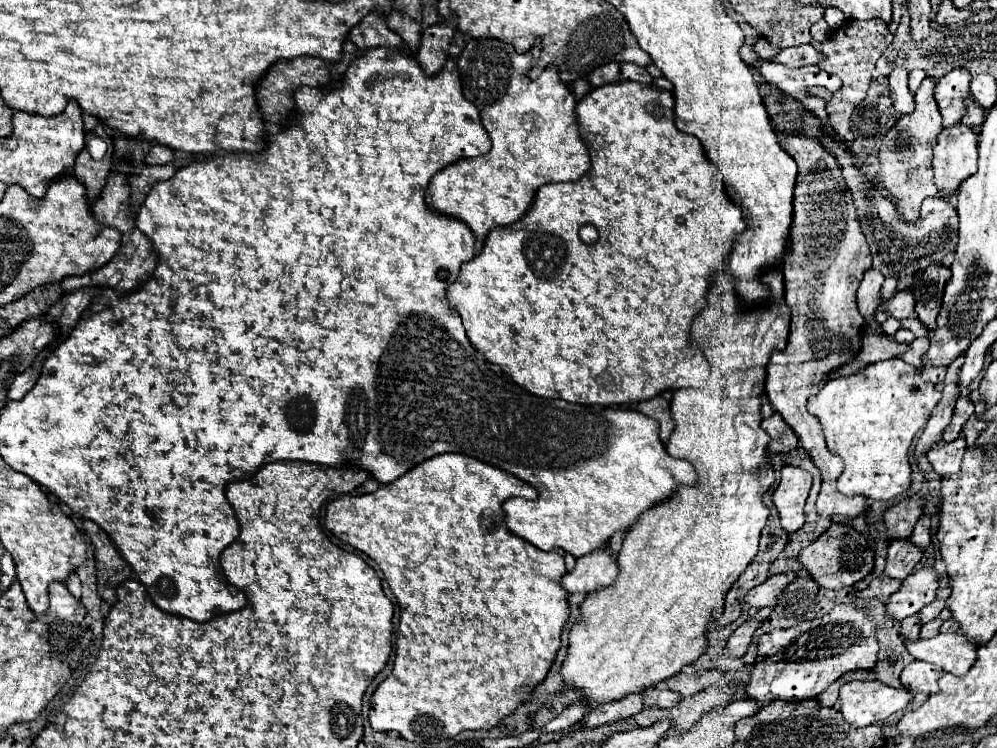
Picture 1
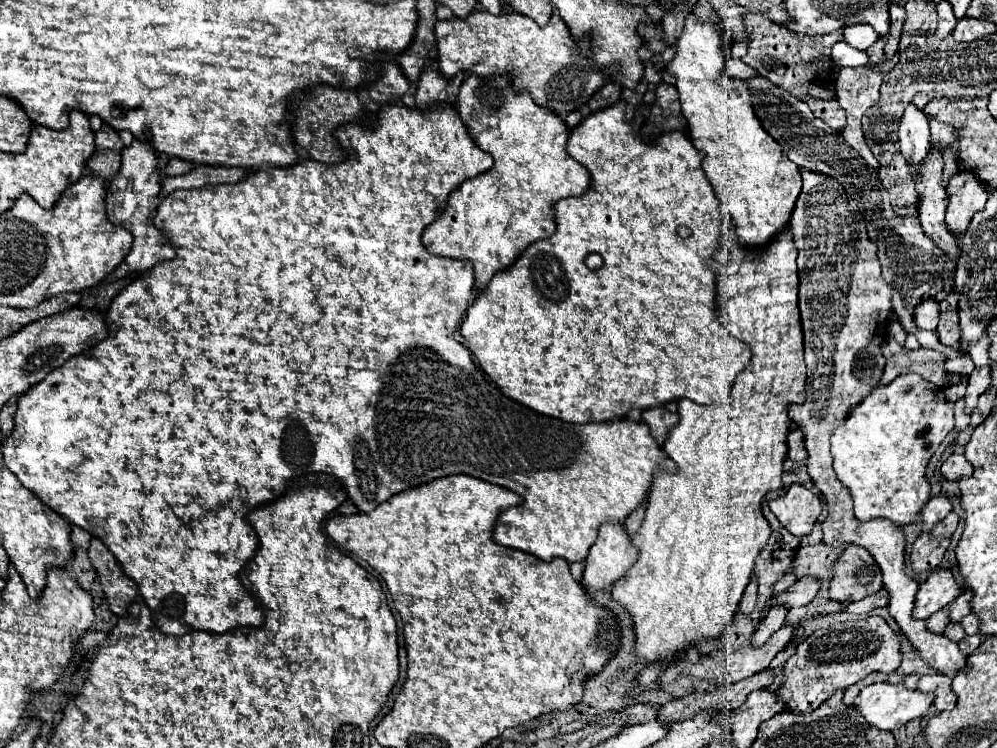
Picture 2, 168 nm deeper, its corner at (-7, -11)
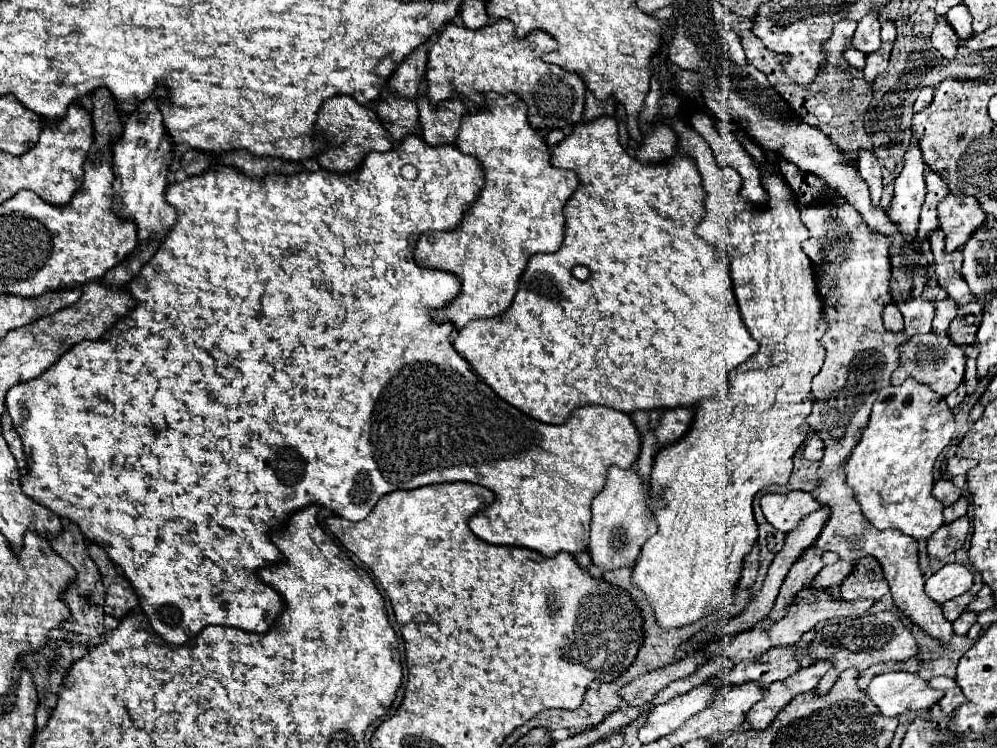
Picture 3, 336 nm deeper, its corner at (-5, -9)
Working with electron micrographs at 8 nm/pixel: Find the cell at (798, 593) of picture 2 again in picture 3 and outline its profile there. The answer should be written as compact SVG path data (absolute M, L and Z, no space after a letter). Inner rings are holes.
M838 561L834 565L826 565L814 579L812 579L812 587L814 589L826 589L828 585L840 585L844 581L844 577L852 571L856 563L846 563L846 561Z

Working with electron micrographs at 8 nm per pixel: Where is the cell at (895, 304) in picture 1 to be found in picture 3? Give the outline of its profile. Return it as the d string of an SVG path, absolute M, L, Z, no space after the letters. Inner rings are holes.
M940 299L940 301L934 301L936 305L936 315L932 319L932 331L936 333L946 333L950 321L956 317L956 303L952 299Z

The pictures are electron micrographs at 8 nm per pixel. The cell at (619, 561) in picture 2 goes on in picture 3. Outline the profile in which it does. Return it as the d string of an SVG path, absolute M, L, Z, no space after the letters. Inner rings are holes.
M610 467L604 491L592 501L592 531L590 531L590 557L602 571L632 567L648 537L656 533L656 521L648 511L648 489L634 469Z

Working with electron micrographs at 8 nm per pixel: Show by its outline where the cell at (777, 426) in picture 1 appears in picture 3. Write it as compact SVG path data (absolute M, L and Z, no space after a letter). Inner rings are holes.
M810 431L806 443L802 445L804 457L806 457L808 461L818 461L820 455L822 455L822 451L824 451L824 443L820 443L820 437L818 437L814 431Z

